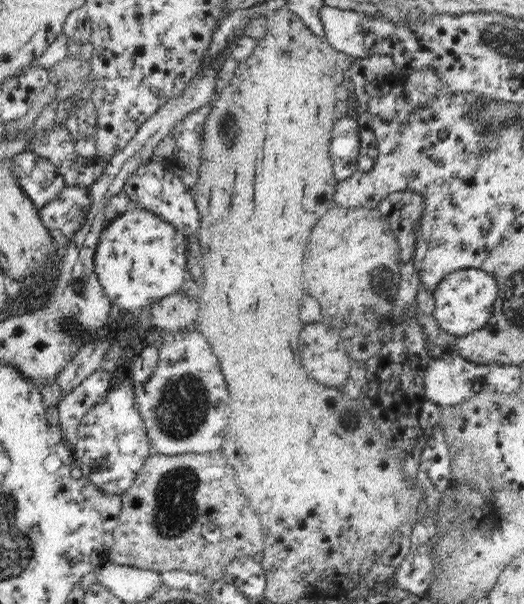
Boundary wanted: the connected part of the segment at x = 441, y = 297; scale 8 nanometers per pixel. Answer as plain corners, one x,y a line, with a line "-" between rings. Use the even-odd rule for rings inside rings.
469,268
449,273
433,291
435,300
434,316
439,329
446,335
461,337
481,329
493,311
493,301
497,299
495,279
481,268

